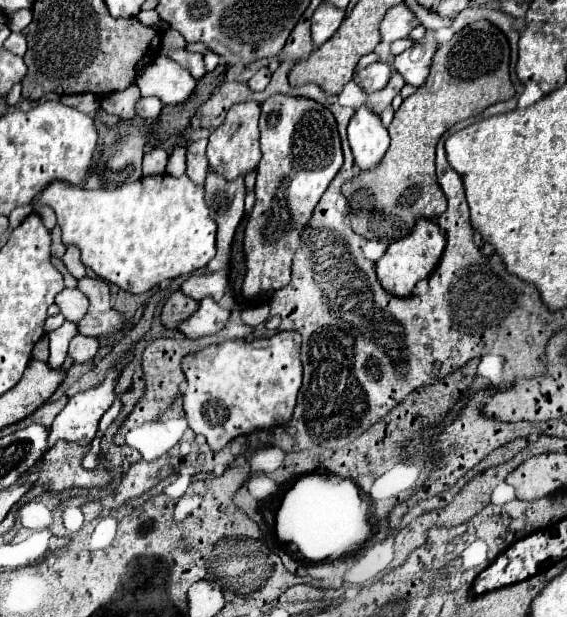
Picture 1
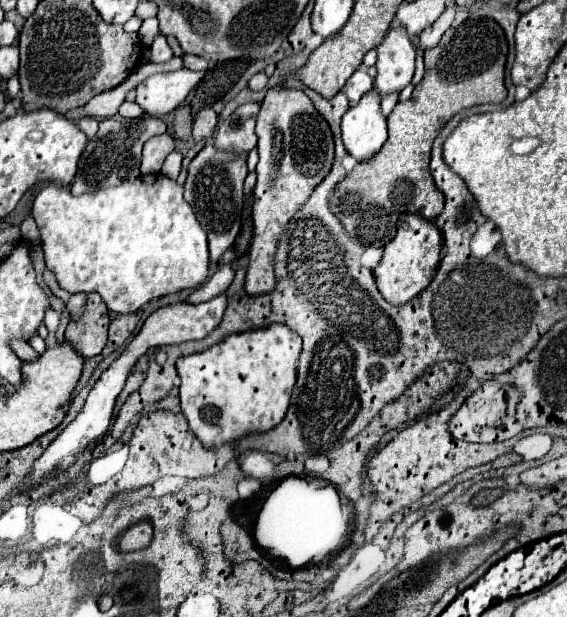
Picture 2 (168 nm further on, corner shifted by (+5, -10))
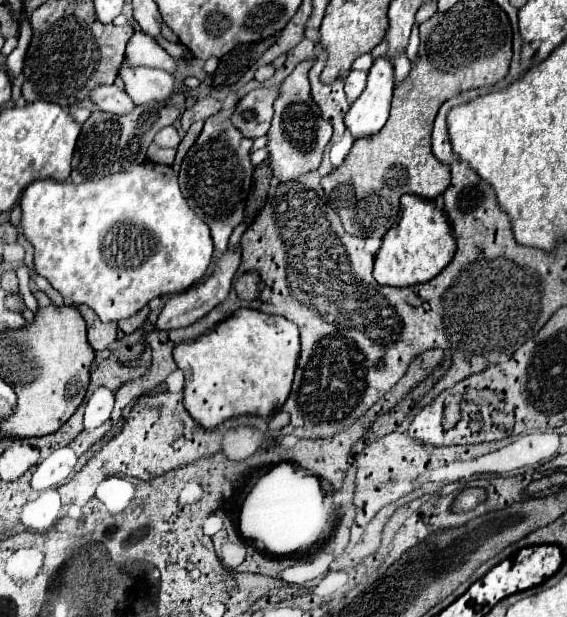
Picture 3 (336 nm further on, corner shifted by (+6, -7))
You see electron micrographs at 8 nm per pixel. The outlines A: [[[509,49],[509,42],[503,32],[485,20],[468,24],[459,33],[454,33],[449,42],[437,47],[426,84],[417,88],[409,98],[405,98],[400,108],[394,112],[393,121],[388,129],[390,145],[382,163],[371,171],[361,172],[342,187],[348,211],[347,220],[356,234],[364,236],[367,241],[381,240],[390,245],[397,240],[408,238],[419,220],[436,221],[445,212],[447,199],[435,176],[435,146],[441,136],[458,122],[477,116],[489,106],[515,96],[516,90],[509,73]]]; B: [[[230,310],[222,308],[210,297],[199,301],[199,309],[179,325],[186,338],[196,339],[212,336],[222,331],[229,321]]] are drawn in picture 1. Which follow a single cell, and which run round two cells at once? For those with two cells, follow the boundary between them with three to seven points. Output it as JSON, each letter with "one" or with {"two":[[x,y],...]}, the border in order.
{"A":"one","B":"one"}

